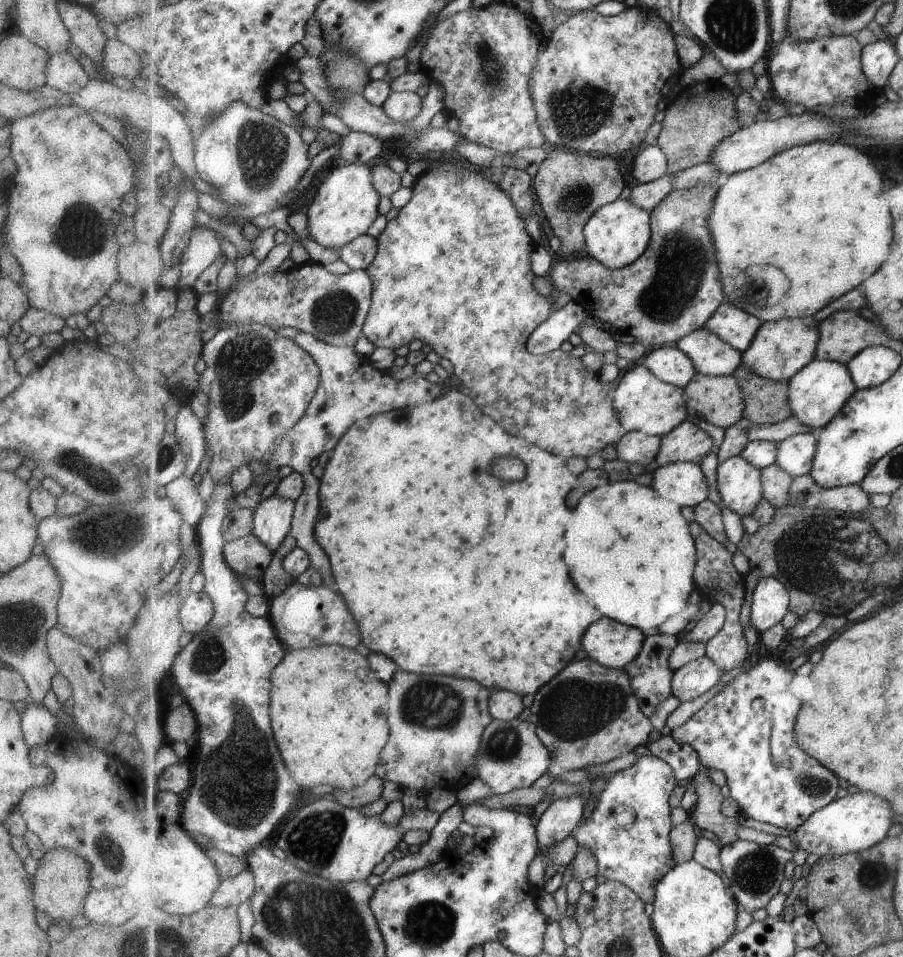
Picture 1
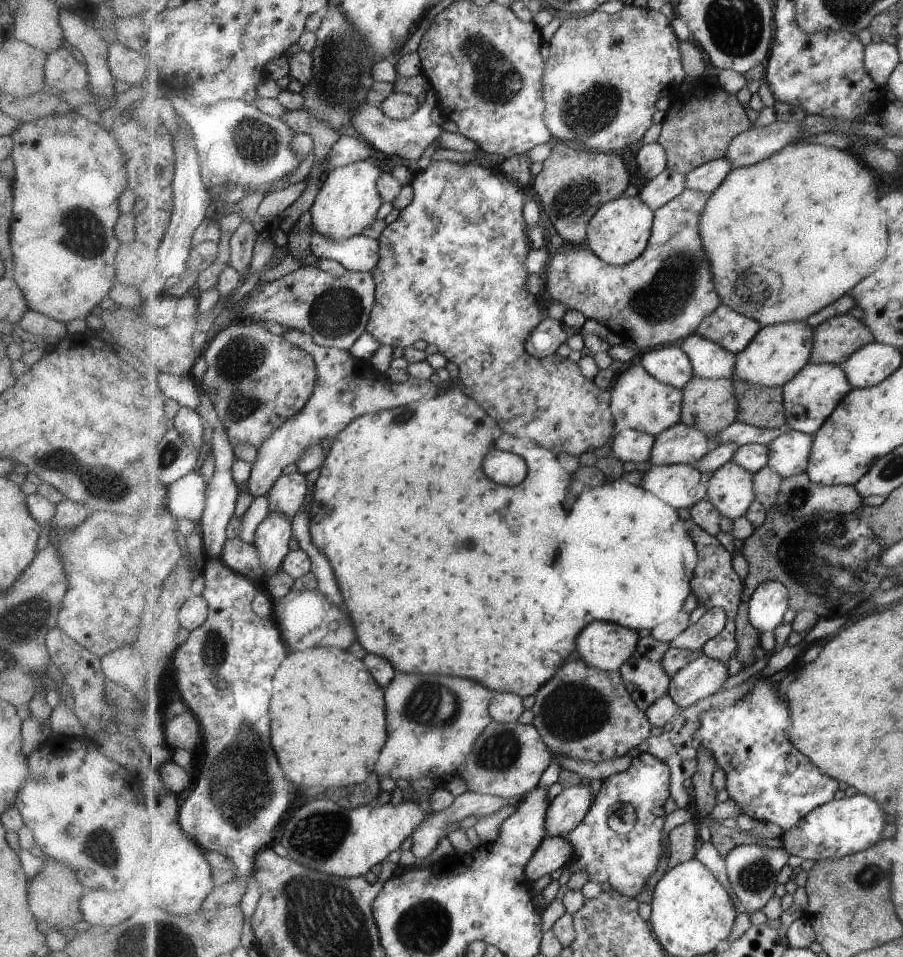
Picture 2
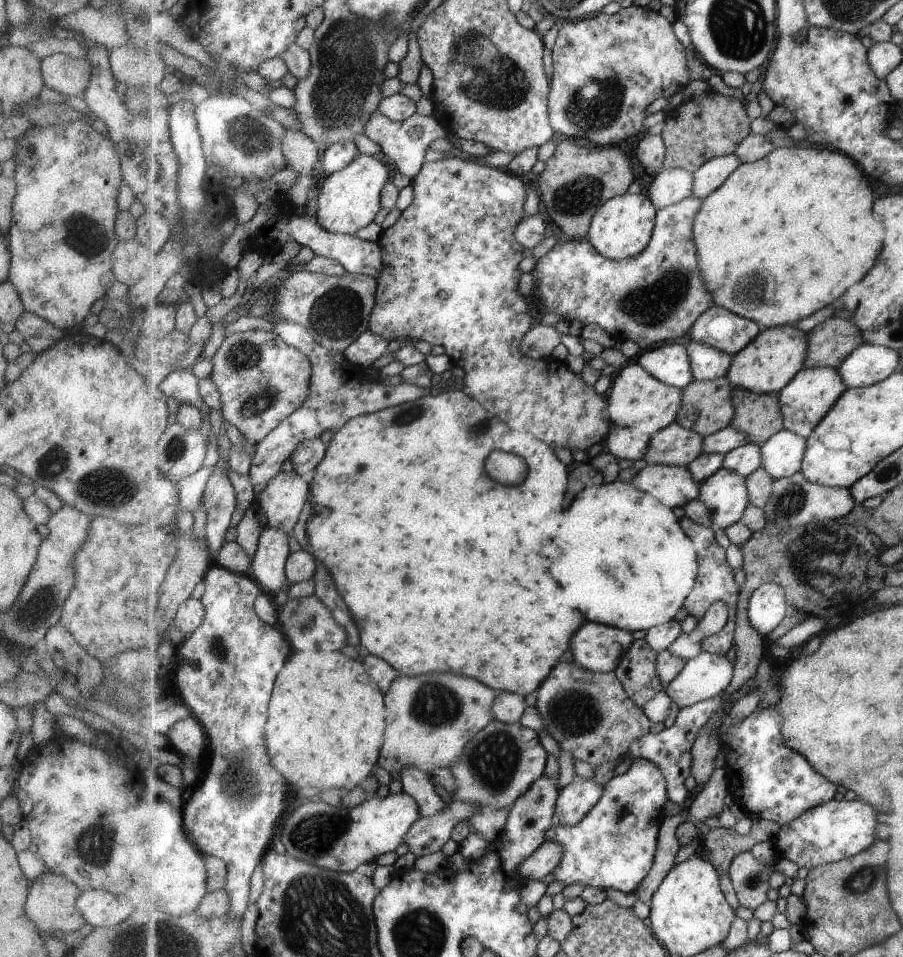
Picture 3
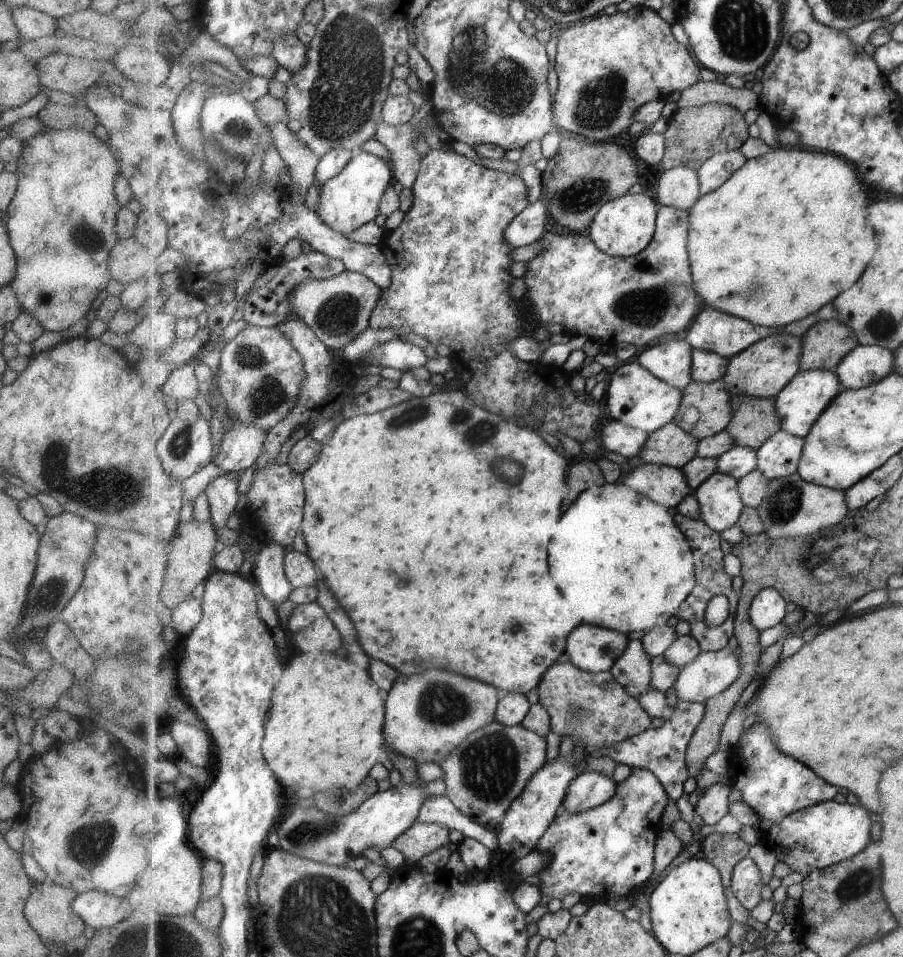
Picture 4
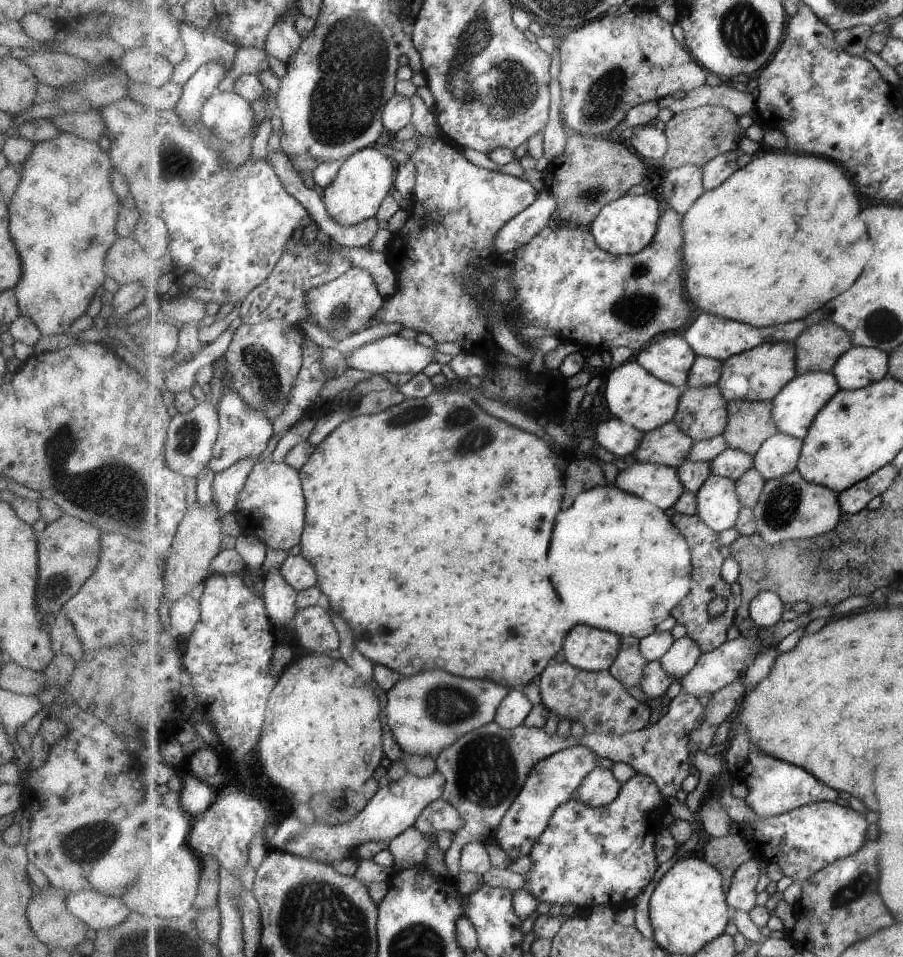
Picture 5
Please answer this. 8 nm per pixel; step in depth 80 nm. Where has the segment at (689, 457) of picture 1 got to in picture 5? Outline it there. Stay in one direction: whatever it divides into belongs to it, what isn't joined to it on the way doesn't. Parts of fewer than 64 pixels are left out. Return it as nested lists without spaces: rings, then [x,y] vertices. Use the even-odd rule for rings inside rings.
[[[673,420],[645,433],[633,456],[637,462],[655,463],[678,469],[688,460],[695,441]]]

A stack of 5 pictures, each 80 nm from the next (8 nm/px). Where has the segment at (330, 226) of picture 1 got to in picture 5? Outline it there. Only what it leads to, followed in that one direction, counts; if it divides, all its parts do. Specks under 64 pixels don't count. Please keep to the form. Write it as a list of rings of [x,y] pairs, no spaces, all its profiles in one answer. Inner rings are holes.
[[[371,147],[358,150],[346,159],[335,180],[325,190],[321,190],[329,214],[347,228],[376,217],[381,203],[395,187],[397,169],[391,157],[387,158]]]

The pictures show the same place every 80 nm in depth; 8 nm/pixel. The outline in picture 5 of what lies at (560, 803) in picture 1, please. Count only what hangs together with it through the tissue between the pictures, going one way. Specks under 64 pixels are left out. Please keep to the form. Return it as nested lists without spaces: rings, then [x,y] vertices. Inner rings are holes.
[[[597,767],[583,779],[576,794],[586,805],[600,807],[611,804],[620,795],[622,786],[611,769]]]

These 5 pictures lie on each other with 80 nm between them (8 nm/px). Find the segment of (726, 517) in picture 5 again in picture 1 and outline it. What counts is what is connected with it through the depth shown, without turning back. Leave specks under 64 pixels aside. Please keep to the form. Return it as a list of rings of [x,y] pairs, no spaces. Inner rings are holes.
[[[741,455],[720,463],[717,490],[721,504],[741,517],[753,514],[757,504],[764,500],[761,474],[763,469],[753,466]]]

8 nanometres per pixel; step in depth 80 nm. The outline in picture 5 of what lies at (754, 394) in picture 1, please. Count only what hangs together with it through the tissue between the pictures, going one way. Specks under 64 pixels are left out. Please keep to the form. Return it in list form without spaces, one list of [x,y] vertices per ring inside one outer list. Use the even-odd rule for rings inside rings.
[[[735,399],[729,402],[729,409],[730,420],[724,435],[730,447],[743,449],[754,457],[767,440],[779,432],[778,424],[774,419],[773,401]]]

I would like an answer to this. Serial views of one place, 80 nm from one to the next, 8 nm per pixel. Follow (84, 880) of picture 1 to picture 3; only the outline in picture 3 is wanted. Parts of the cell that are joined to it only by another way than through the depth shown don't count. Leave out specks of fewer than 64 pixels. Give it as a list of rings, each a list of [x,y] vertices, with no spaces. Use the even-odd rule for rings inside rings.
[[[43,872],[37,880],[29,883],[27,900],[25,900],[25,914],[29,916],[32,924],[39,932],[47,936],[62,936],[62,934],[72,933],[79,930],[86,924],[83,916],[75,908],[75,900],[82,894],[75,884],[69,883],[63,876],[57,876],[53,872]]]

